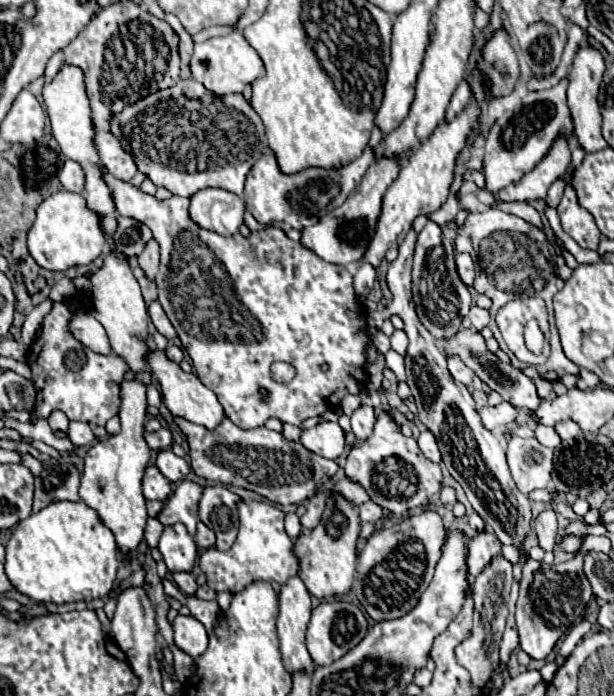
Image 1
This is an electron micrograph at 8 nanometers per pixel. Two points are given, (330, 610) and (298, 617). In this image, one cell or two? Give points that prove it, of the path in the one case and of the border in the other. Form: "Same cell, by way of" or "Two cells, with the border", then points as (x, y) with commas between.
Two cells, with the border (314, 604), (305, 634), (305, 642), (317, 666)

